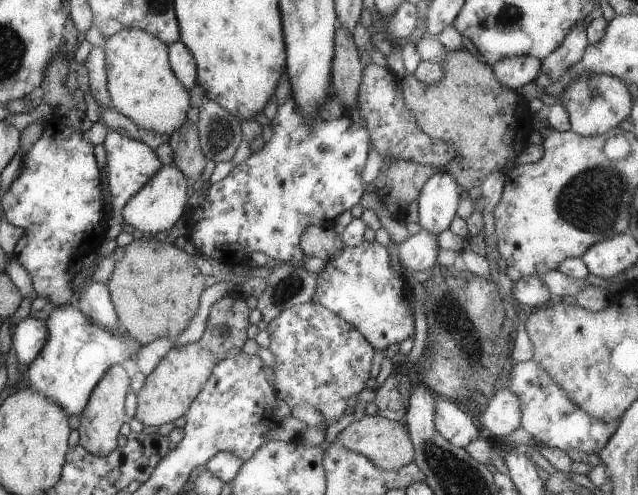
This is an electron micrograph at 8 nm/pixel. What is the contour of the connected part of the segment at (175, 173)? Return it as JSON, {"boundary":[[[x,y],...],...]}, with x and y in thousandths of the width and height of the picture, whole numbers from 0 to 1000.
{"boundary":[[[252,333],[246,349],[196,410],[190,426],[193,448],[224,477],[254,479],[263,473],[285,432],[293,432],[290,410],[298,382],[290,358],[271,333]]]}

